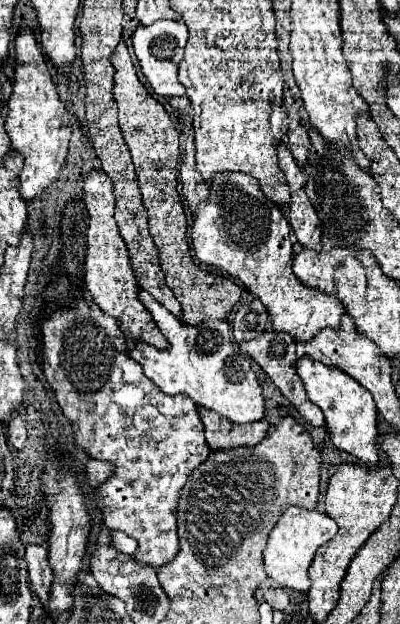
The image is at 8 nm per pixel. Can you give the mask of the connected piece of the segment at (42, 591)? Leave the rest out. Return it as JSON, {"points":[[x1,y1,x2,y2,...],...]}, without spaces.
{"points":[[28,546,26,548,26,562,28,562,28,574,32,582,32,590,40,598,40,604,48,604,50,586,54,582,54,572,48,564,48,550,44,546]]}

